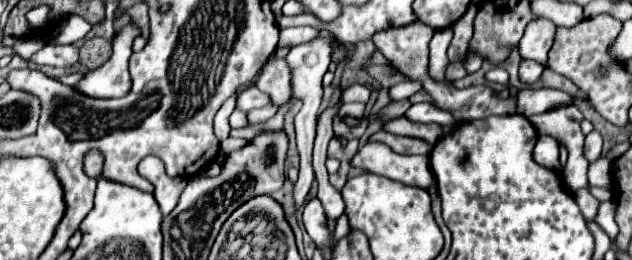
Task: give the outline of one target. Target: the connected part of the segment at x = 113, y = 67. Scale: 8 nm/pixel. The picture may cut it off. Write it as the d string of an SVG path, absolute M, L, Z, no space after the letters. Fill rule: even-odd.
M135 22L125 24L113 36L113 56L93 72L87 72L85 78L75 86L79 92L91 98L121 98L129 92L129 58L133 54L133 40L141 36L141 30Z

